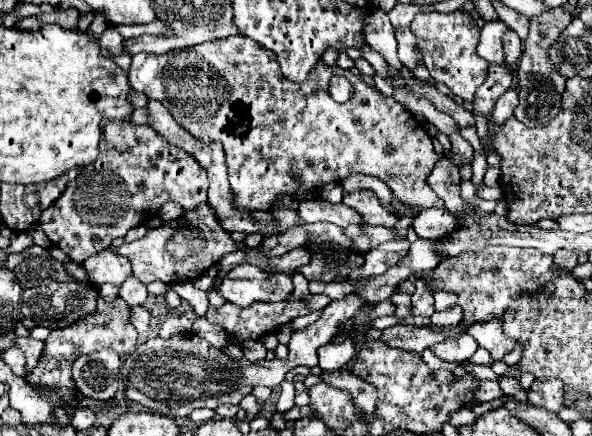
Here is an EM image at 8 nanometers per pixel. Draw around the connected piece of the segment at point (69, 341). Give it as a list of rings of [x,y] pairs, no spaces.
[[[100,297],[98,299],[98,311],[94,315],[88,315],[88,317],[76,321],[74,325],[70,325],[66,329],[56,329],[46,339],[46,351],[42,353],[38,367],[28,373],[28,377],[26,377],[28,383],[40,385],[40,387],[52,387],[56,393],[60,393],[60,397],[66,403],[70,403],[72,399],[76,399],[76,383],[72,381],[72,371],[70,371],[76,357],[100,351],[104,347],[112,347],[116,353],[124,355],[136,345],[138,333],[128,319],[130,319],[130,307],[124,305],[124,301],[120,297],[112,305]]]

